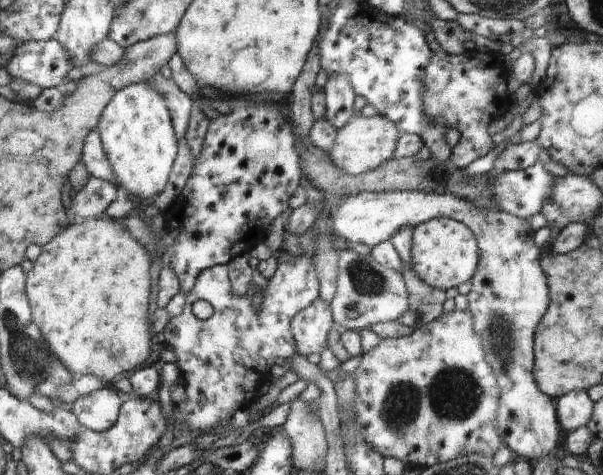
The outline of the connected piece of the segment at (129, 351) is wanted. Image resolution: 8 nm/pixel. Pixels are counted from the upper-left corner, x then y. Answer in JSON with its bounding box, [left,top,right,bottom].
[25,217,152,383]

